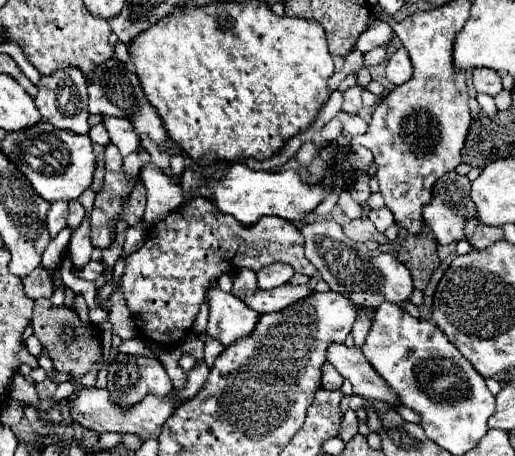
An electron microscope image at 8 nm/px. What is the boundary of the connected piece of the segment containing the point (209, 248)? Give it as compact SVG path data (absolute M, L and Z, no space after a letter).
M198 196L148 230L144 246L132 258L126 258L120 290L138 334L156 344L174 346L190 334L204 302L204 290L220 274L230 272L230 266L256 272L272 262L290 264L310 278L316 274L316 268L304 256L304 236L292 222L268 216L256 226L242 226L232 216L216 212L210 200Z

